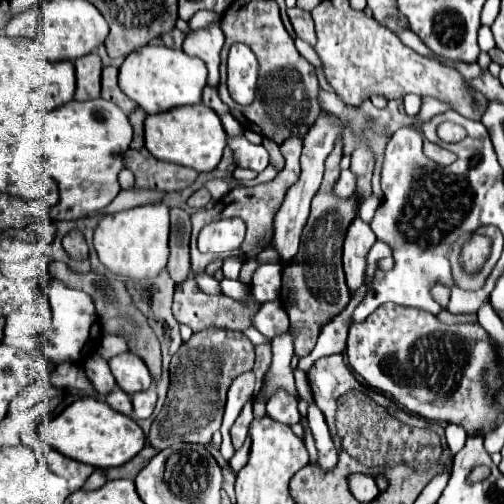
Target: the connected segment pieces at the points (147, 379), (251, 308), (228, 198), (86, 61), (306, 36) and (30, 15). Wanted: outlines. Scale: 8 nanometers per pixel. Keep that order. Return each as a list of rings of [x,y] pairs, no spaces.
[[[121,352],[109,360],[109,368],[121,390],[135,394],[137,390],[147,390],[153,384],[153,378],[141,358],[133,352]]]
[[[187,278],[185,282],[181,282],[181,286],[175,288],[173,316],[175,316],[177,322],[187,324],[193,332],[203,332],[207,328],[227,328],[227,330],[243,332],[243,330],[247,330],[251,326],[251,318],[255,316],[257,310],[259,310],[259,304],[251,296],[249,286],[247,286],[247,304],[241,304],[239,300],[233,300],[229,296],[211,296],[211,294],[205,294],[197,286],[197,282],[193,278]]]
[[[291,136],[289,142],[283,142],[281,146],[281,152],[287,160],[285,168],[271,180],[271,182],[265,182],[265,184],[257,184],[253,188],[235,188],[231,192],[227,192],[211,210],[199,210],[191,216],[191,224],[193,224],[193,232],[191,232],[191,268],[193,272],[199,272],[201,270],[201,252],[197,250],[197,234],[199,230],[213,222],[213,220],[221,220],[221,218],[241,218],[245,224],[247,224],[247,236],[245,236],[245,242],[241,246],[241,250],[237,249],[230,253],[231,256],[241,258],[241,260],[249,260],[249,258],[255,258],[259,254],[259,240],[267,240],[271,242],[273,238],[273,218],[287,194],[287,190],[299,180],[299,174],[301,174],[301,168],[299,168],[299,159],[302,152],[302,139],[301,136]]]
[[[91,52],[87,56],[77,58],[75,62],[77,72],[77,92],[75,100],[91,100],[99,98],[101,92],[101,58],[97,52]]]
[[[287,8],[287,16],[293,24],[293,30],[297,34],[297,38],[305,40],[309,46],[315,46],[317,38],[315,38],[315,28],[313,28],[313,18],[309,12],[299,10],[299,8]]]
[[[33,6],[27,12],[17,14],[5,28],[5,36],[13,38],[35,38],[37,36],[37,26],[39,26],[39,6]]]

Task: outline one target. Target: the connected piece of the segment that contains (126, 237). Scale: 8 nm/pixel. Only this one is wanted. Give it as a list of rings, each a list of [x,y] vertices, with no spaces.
[[[137,206],[131,210],[121,210],[117,214],[105,216],[93,236],[99,260],[115,274],[143,280],[155,278],[167,264],[169,256],[169,208],[167,206]]]

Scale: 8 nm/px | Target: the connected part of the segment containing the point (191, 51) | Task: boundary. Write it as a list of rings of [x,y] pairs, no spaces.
[[[219,20],[211,22],[205,28],[189,32],[183,42],[183,48],[189,56],[197,56],[207,64],[207,70],[209,70],[207,84],[209,86],[219,84],[219,54],[221,54],[223,42],[225,42],[225,36],[219,26]]]

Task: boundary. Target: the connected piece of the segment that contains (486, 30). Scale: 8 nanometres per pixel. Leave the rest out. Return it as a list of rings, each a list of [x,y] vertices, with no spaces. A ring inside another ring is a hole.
[[[481,26],[479,29],[479,48],[483,52],[489,52],[491,48],[495,48],[495,40],[489,26]]]

